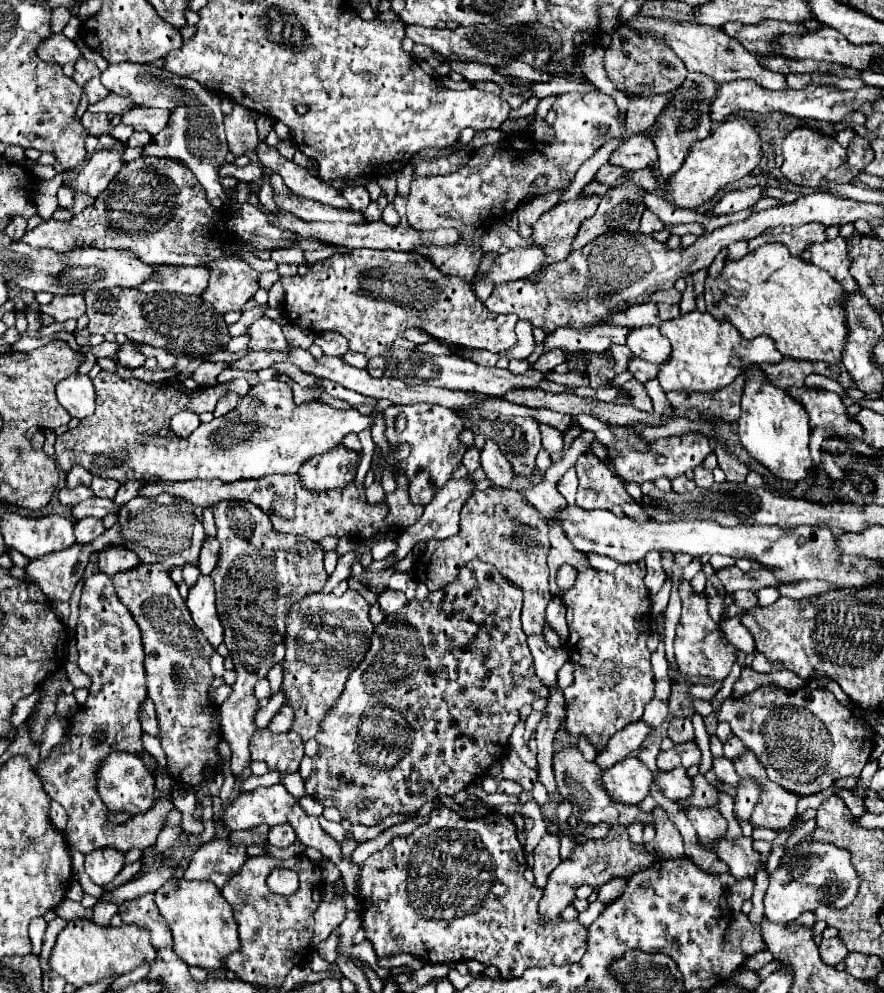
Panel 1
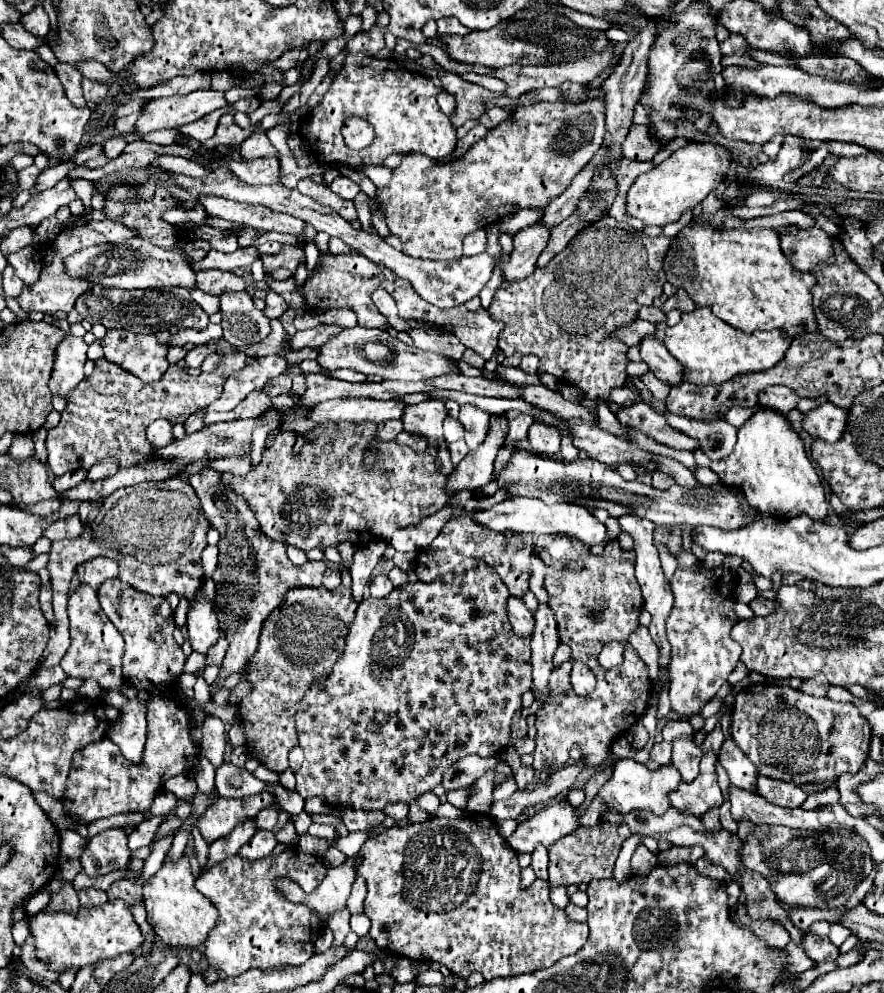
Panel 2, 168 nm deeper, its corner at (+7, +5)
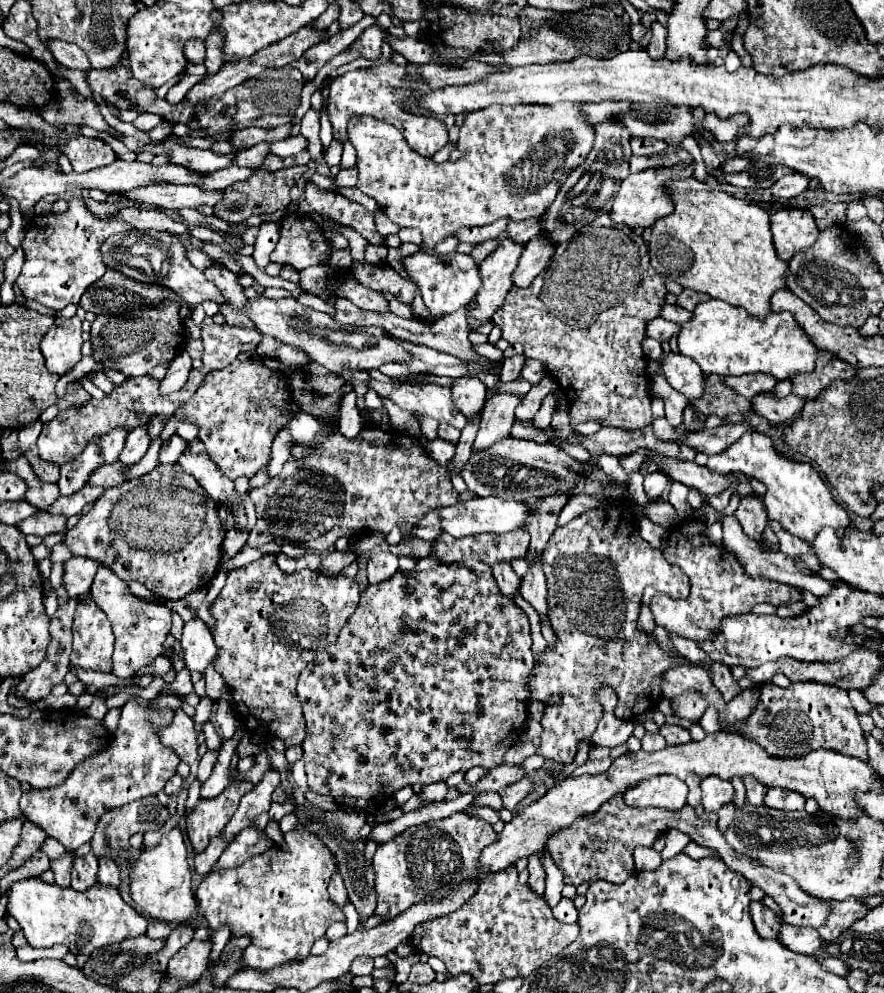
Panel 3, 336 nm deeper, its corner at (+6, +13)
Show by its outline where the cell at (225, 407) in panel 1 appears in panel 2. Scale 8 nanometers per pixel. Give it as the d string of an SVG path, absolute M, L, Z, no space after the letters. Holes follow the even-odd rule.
M198 410L198 412L194 412L188 420L186 420L186 432L190 434L190 432L196 432L196 430L200 430L202 426L204 426L204 418L206 418L206 414L202 412L202 410Z

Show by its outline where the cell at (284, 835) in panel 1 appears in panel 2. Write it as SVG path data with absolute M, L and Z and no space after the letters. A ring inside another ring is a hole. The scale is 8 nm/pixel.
M258 830L254 834L254 838L250 838L250 842L246 842L246 846L242 846L242 852L238 852L238 854L246 860L258 860L258 858L268 856L276 844L278 844L278 840L276 840L274 832Z

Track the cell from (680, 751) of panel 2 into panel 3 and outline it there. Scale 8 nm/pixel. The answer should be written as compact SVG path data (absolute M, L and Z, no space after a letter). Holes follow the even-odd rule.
M687 778L685 782L687 782L687 786L689 786L687 804L689 804L689 806L693 806L693 808L701 806L701 788L699 788L699 782L701 782L701 778Z

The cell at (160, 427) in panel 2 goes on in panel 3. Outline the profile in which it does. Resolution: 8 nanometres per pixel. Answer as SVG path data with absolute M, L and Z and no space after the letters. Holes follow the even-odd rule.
M139 426L135 430L129 432L127 436L127 442L119 454L119 462L123 462L125 466L131 466L131 464L137 464L145 452L149 448L149 436L147 436L147 430L145 426Z

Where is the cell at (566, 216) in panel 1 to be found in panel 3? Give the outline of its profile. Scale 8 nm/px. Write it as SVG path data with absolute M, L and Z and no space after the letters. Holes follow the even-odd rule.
M507 240L479 264L481 288L477 290L475 306L467 306L469 330L477 330L481 324L487 324L493 312L505 302L505 296L511 290L511 274L521 252L521 246Z

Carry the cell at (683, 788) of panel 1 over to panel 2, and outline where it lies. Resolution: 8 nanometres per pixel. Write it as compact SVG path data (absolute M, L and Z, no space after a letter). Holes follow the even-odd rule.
M714 752L702 756L698 778L694 778L692 782L680 782L678 790L670 792L670 802L674 808L702 816L712 806L722 804L722 792L718 786L714 762L716 762Z

